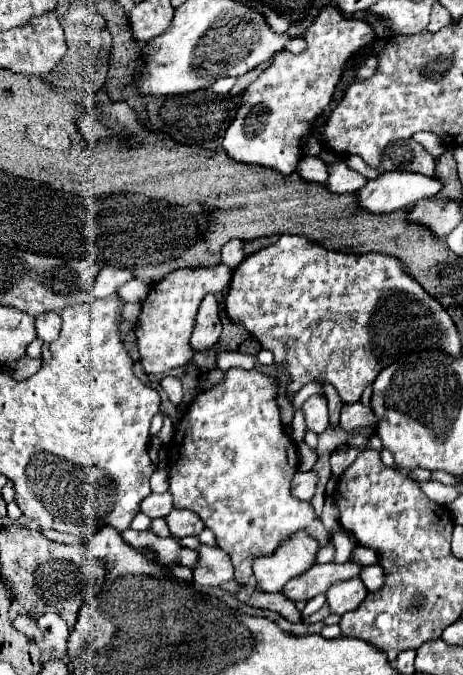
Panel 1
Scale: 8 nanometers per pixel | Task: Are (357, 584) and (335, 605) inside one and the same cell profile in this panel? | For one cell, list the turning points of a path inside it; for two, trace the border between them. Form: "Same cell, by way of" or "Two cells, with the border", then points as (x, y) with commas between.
Same cell, by way of (344, 591)

